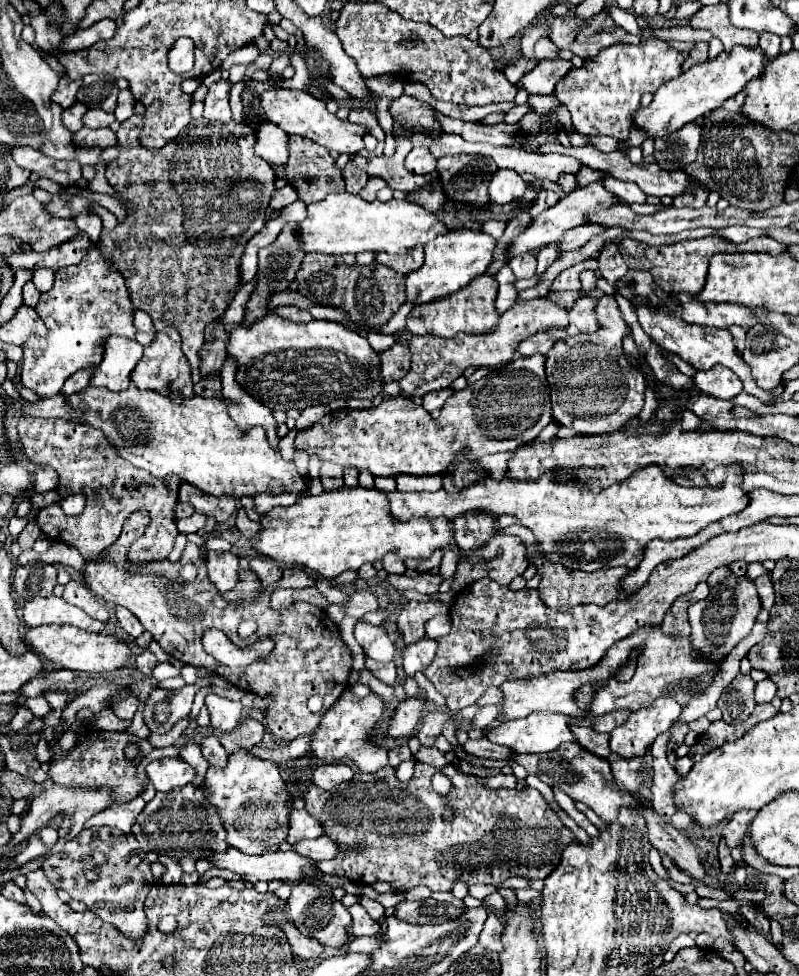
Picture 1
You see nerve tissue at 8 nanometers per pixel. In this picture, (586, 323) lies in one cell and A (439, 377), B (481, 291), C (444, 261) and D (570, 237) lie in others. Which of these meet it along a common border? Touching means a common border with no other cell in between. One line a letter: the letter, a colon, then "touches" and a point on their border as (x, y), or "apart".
A: touches (568, 318)
B: apart
C: apart
D: apart

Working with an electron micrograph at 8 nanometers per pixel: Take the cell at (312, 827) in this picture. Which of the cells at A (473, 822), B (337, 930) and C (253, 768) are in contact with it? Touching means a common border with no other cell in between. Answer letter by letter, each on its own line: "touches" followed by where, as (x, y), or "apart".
A: touches (315, 819)
B: apart
C: touches (289, 824)

